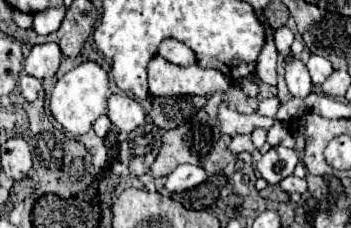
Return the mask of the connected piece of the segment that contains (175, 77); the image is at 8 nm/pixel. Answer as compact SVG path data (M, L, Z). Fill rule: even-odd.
M156 55L148 63L148 91L156 97L174 95L212 95L226 91L228 81L218 69L204 69L198 63L188 67L174 65Z

